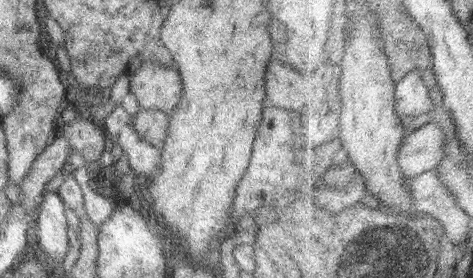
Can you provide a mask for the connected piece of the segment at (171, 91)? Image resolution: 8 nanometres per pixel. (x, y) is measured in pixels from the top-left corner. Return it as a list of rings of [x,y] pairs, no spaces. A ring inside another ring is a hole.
[[[143,61],[130,81],[130,92],[135,94],[140,109],[160,110],[164,113],[180,105],[183,83],[177,69]]]

